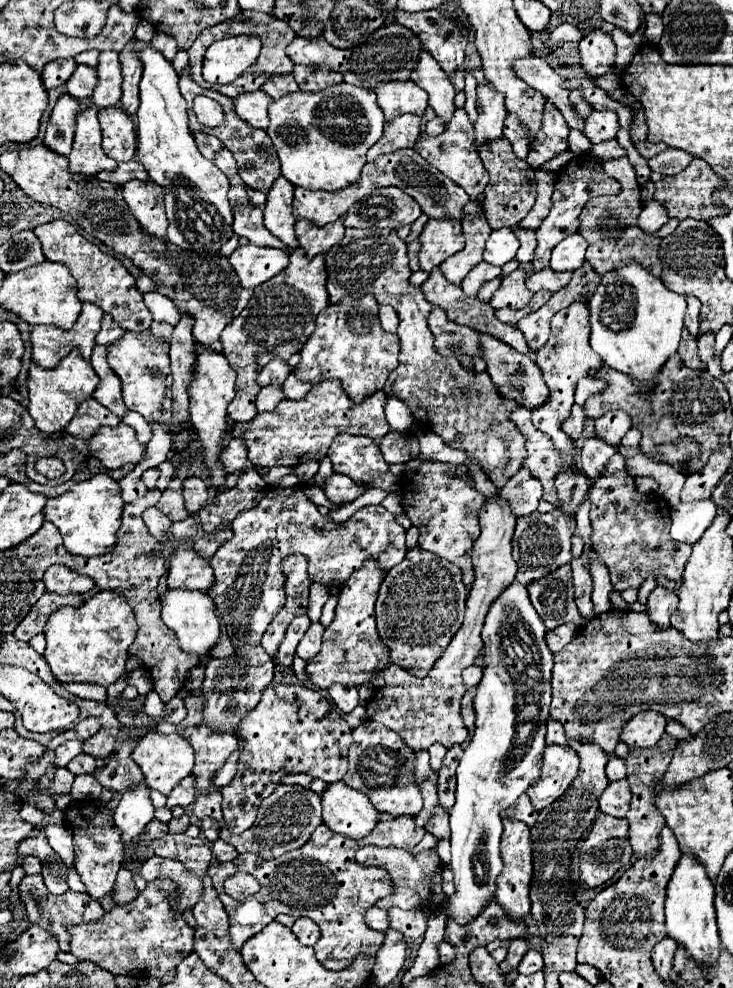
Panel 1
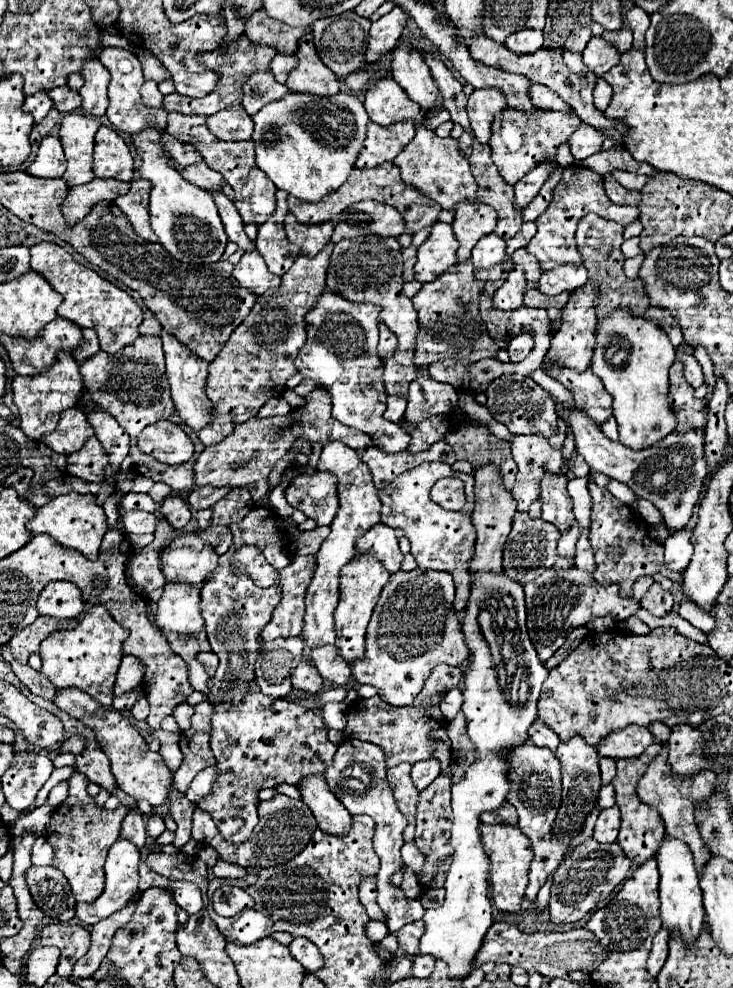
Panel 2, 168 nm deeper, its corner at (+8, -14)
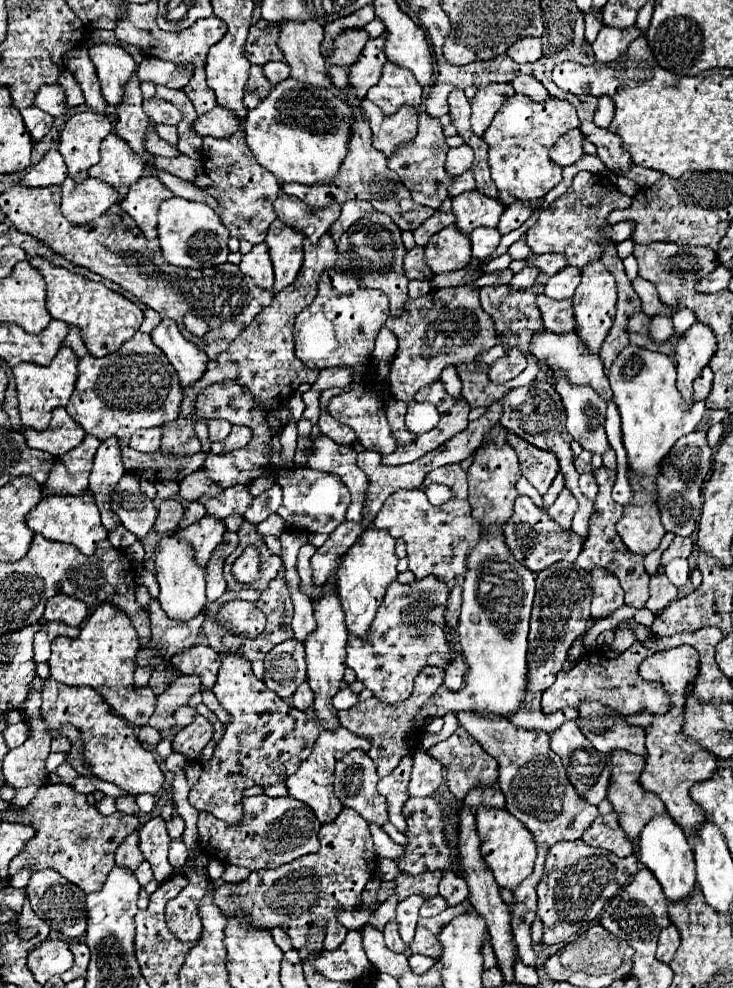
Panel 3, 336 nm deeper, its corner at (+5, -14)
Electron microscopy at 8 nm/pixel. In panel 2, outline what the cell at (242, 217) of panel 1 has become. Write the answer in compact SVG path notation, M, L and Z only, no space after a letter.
M212 191L212 199L218 207L218 213L222 217L222 223L224 223L224 229L226 229L226 235L230 241L234 241L242 251L252 251L254 249L254 243L246 237L244 233L244 223L234 207L234 203L222 193L222 191Z

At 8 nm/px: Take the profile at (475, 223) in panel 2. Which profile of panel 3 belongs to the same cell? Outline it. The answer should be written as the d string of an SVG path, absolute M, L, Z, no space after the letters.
M475 189L453 197L453 213L457 217L455 227L463 231L463 235L471 235L477 227L497 227L503 211L505 207L501 203Z

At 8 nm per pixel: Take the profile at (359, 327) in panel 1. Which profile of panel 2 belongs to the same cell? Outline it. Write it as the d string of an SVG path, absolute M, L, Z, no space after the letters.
M324 289L316 305L306 313L306 343L294 359L296 369L320 383L330 393L332 417L374 439L374 447L386 453L400 453L408 447L408 433L384 419L386 391L382 383L382 359L376 355L380 307L372 303L352 303L336 291Z

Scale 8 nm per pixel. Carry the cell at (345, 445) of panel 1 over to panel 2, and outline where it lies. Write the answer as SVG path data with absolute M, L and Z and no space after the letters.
M340 441L326 443L318 461L318 471L330 471L338 477L338 499L340 509L330 525L330 535L322 543L318 551L318 565L314 579L306 593L306 615L304 615L304 629L300 633L302 639L308 641L310 647L320 645L332 645L336 639L334 633L334 609L338 605L338 581L340 581L340 569L344 563L348 563L356 555L356 539L362 537L372 525L380 521L380 499L378 489L372 483L372 475L368 471L368 465L362 463L358 453L350 447L346 447Z

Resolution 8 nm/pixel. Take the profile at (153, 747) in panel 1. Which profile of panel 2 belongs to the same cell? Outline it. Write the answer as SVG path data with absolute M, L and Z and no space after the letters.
M58 689L54 697L54 705L62 711L66 711L70 717L80 719L86 727L90 727L96 735L96 741L100 743L100 749L106 753L112 765L112 775L116 777L116 783L124 793L128 793L134 799L146 799L152 807L162 805L168 799L168 789L172 783L172 775L162 759L160 753L152 753L148 749L146 739L134 729L134 725L124 717L122 713L114 709L104 709L96 699L92 699L82 689Z

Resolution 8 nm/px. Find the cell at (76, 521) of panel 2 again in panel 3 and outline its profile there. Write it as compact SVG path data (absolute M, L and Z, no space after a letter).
M91 493L85 495L55 495L43 497L37 507L27 515L27 527L33 533L41 533L49 541L61 541L75 545L83 555L93 555L97 543L107 539L107 529L99 519L99 509L95 507L95 499Z

